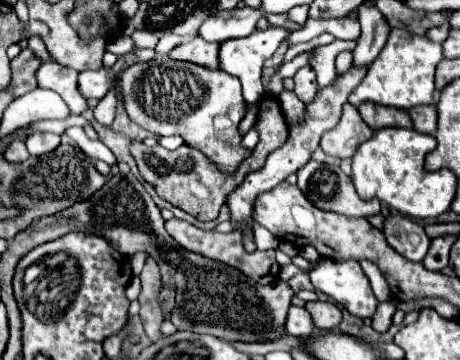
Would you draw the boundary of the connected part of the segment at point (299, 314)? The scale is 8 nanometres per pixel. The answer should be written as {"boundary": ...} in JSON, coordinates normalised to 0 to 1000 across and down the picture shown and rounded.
{"boundary":[[[633,853],[620,897],[620,919],[628,931],[672,936],[685,919],[685,903],[676,897],[676,875],[667,875],[667,858],[659,853]]]}

